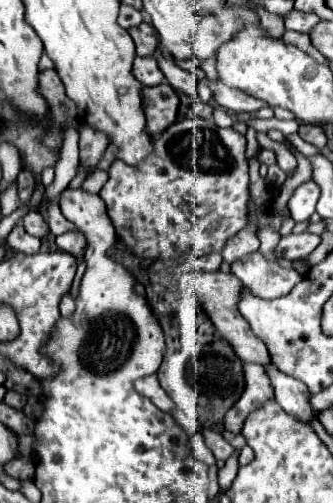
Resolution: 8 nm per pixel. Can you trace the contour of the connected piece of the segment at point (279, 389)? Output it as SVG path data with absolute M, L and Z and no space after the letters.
M267 363L265 365L265 373L271 379L271 387L275 391L275 401L291 415L303 419L303 421L311 421L311 417L315 415L315 411L307 405L307 399L311 397L307 387L303 387L303 383L299 383L297 379L285 375L283 371L279 371L275 365Z

